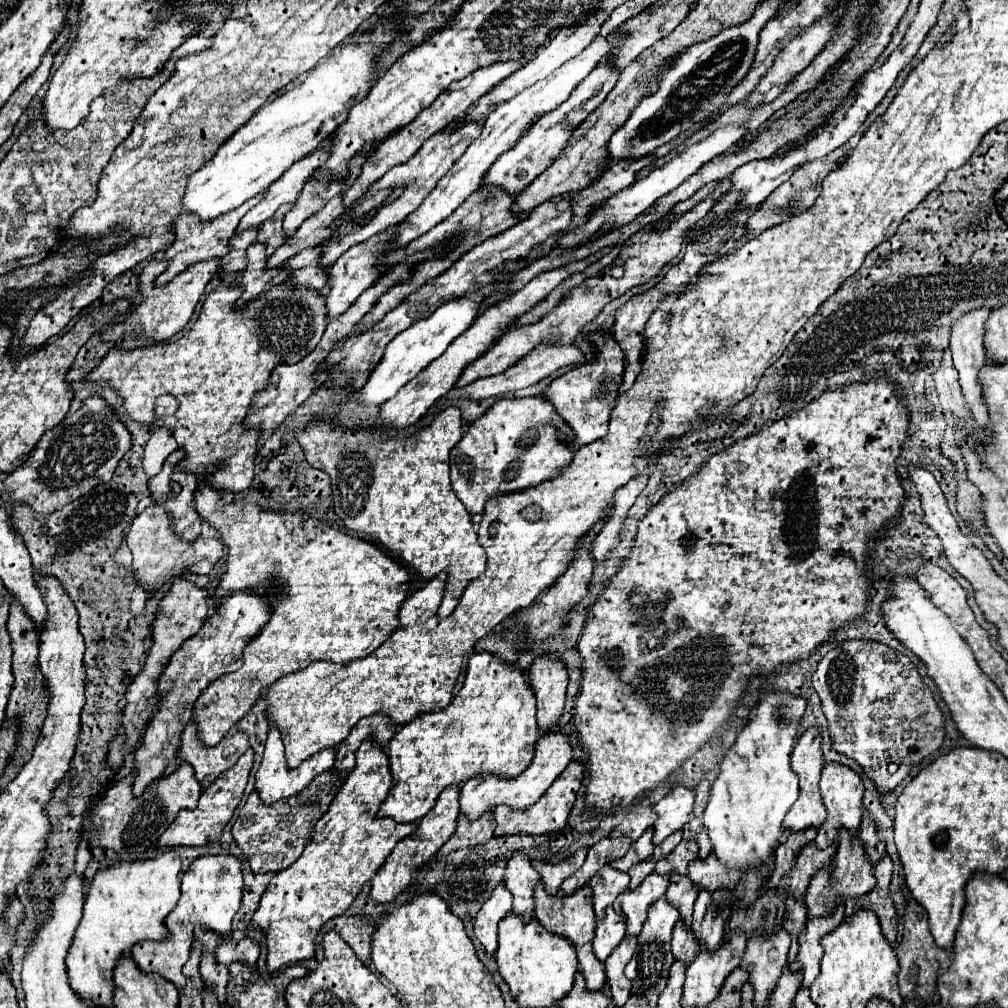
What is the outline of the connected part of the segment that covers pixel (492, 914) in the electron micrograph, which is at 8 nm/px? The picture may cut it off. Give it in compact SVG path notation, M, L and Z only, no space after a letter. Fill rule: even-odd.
M499 884L493 890L493 896L477 912L475 936L483 944L483 948L489 956L493 956L497 950L497 924L511 912L511 900L513 898L511 898L509 890L503 884Z

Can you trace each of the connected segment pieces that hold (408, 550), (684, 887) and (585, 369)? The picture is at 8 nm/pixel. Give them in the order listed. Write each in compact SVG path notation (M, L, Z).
M445 408L435 416L435 420L427 428L407 438L383 440L383 436L379 434L333 428L325 422L311 422L305 430L295 434L305 452L307 462L313 468L323 470L331 478L335 514L343 520L345 528L361 532L365 538L379 544L389 554L399 554L399 562L413 568L423 578L433 578L439 572L451 572L443 602L437 610L439 618L447 618L455 610L467 582L477 578L485 570L487 562L485 550L477 542L477 532L473 530L471 516L451 490L449 452L461 440L461 426L463 420L459 410Z
M675 872L671 874L671 882L665 898L679 910L685 928L691 928L691 914L693 914L693 904L697 900L697 894L699 894L697 888L687 876L681 876Z
M595 332L589 336L589 340L597 346L595 360L587 362L583 366L577 366L577 368L569 370L567 374L555 378L543 394L543 398L555 406L557 414L567 422L567 426L573 432L573 438L563 438L563 442L569 446L583 446L583 444L595 442L607 434L609 414L615 406L617 388L621 384L621 376L625 370L623 352L611 334Z

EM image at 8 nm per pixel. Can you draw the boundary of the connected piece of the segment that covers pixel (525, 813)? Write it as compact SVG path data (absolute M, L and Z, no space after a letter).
M571 762L563 774L559 774L559 780L555 780L555 784L551 784L551 788L543 794L541 800L537 800L531 808L525 810L511 810L505 806L497 806L493 810L493 820L497 822L497 830L495 836L509 836L509 834L531 834L531 836L541 836L541 834L557 834L563 830L563 826L567 824L567 816L569 810L575 802L575 794L581 786L583 780L583 766L579 762Z

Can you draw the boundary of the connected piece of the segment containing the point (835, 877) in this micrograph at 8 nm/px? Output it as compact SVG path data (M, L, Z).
M845 830L839 832L839 846L837 846L837 854L835 854L835 862L833 862L833 872L827 874L825 872L817 872L815 878L811 880L811 888L807 888L805 894L805 904L807 904L807 918L823 918L829 916L833 912L833 908L837 908L839 900L849 896L863 896L867 892L871 892L871 888L875 886L875 876L873 876L873 866L869 864L863 844L857 838L851 838Z

